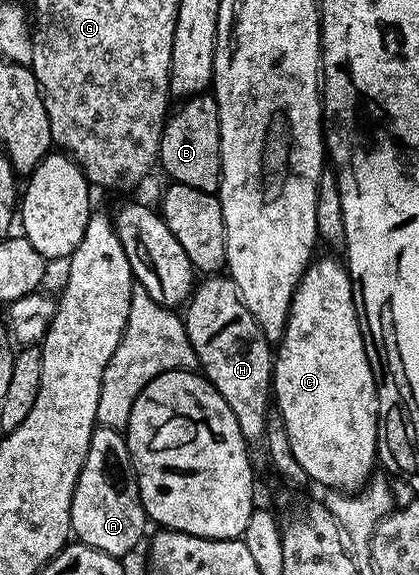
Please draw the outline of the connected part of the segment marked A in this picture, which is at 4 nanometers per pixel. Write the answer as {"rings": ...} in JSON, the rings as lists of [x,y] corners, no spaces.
{"rings":[[[95,426],[88,457],[72,493],[70,530],[73,538],[97,551],[123,557],[141,541],[146,527],[146,510],[138,492],[138,478],[125,434],[117,427]]]}

